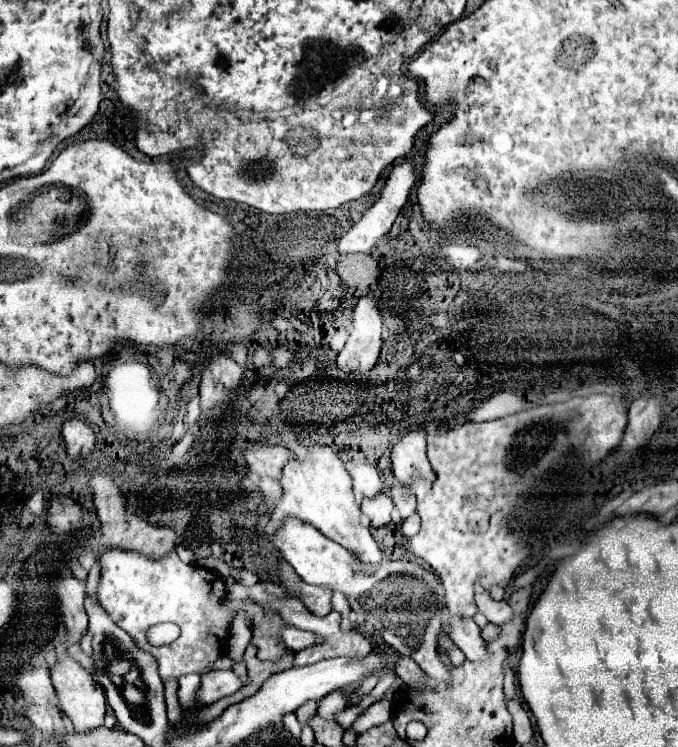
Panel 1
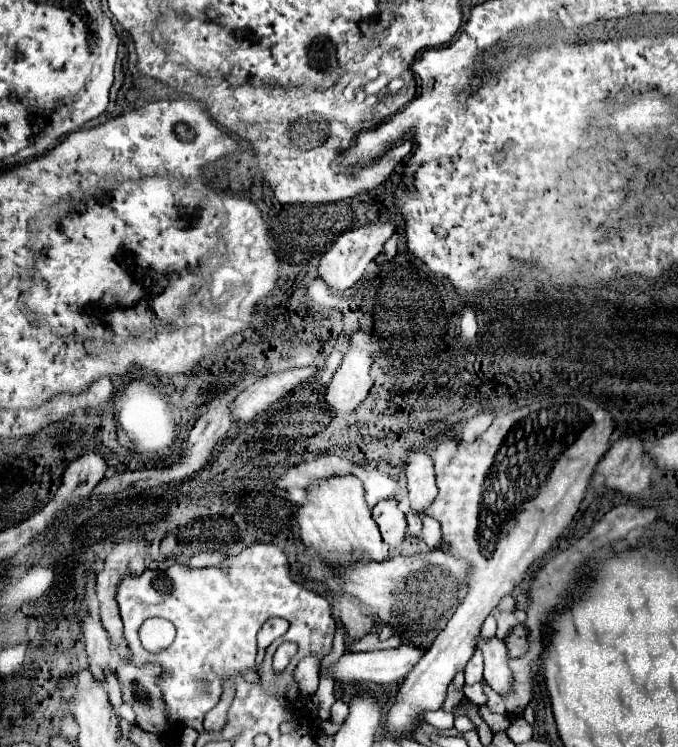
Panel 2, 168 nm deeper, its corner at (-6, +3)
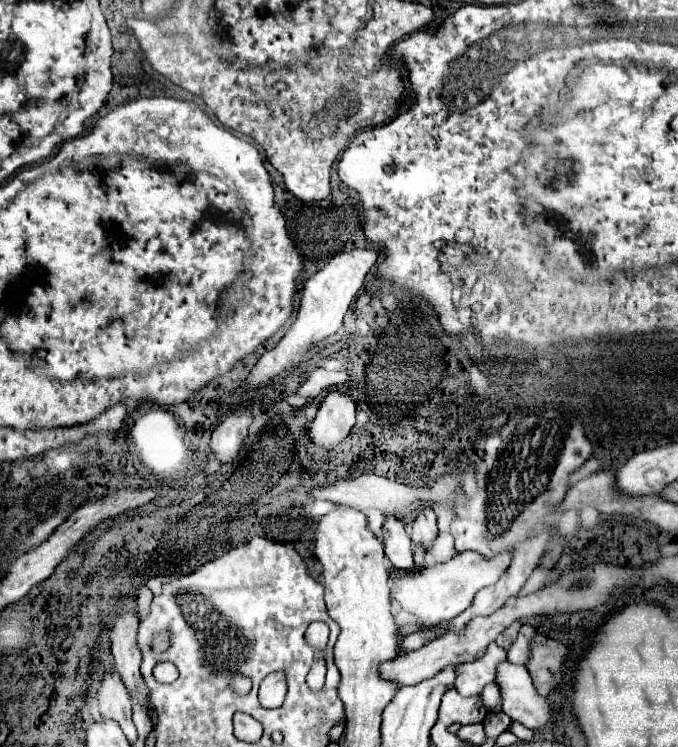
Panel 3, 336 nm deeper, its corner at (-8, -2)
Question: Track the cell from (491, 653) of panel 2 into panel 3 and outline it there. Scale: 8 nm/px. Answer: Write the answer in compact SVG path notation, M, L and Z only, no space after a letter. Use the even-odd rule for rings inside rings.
M501 661L495 671L495 683L503 699L503 711L529 729L541 729L551 721L549 703L535 693L531 677L523 665Z

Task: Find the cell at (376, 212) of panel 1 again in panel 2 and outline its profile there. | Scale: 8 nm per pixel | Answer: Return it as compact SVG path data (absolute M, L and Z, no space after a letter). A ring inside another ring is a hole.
M389 218L385 222L373 222L357 230L349 230L339 236L339 240L333 244L333 248L321 258L317 268L317 278L321 278L331 290L337 292L349 292L367 272L367 266L373 262L373 258L383 250L383 244L393 236L395 222Z

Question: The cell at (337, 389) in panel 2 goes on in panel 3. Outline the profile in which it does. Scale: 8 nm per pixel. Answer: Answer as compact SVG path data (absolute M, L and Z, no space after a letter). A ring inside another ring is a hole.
M333 389L321 401L315 421L309 425L309 435L315 445L331 449L341 443L357 421L357 403L345 391Z

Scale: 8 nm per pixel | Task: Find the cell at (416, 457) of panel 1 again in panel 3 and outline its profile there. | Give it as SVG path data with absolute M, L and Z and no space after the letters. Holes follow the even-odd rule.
M427 503L423 505L421 513L413 519L411 527L409 527L413 545L423 545L429 547L433 543L433 539L437 537L437 515L433 513L433 505Z

